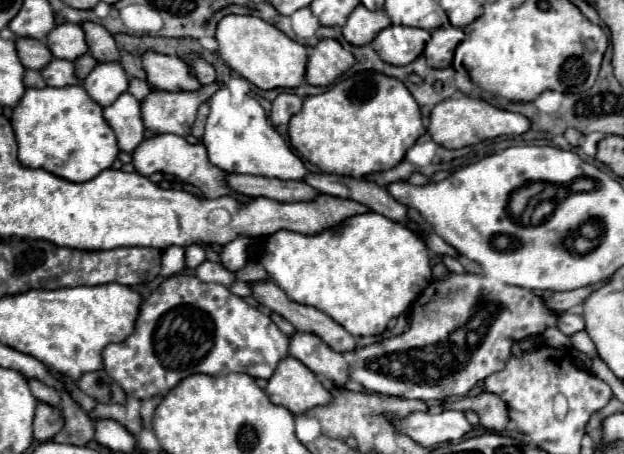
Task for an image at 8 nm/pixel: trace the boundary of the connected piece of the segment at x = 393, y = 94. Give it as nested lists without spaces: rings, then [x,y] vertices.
[[[357,72],[333,84],[319,96],[309,96],[301,112],[291,116],[291,146],[323,172],[369,176],[397,166],[405,152],[425,134],[419,104],[403,82],[379,74]]]

